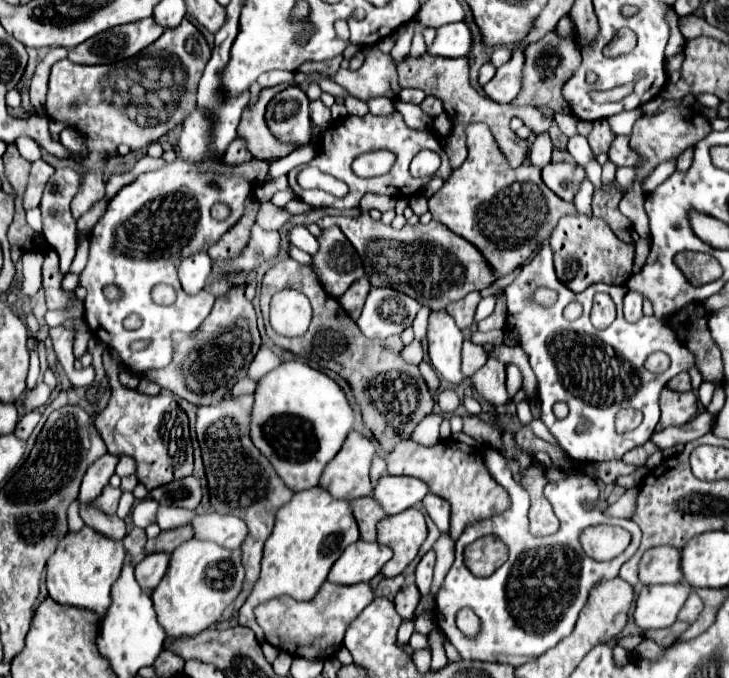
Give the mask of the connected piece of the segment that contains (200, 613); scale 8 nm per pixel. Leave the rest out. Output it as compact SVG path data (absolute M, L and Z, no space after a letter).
M191 538L171 552L169 568L153 590L151 600L155 604L157 620L165 628L169 638L195 636L213 626L227 606L233 604L243 586L243 564L241 550L229 550L215 542Z

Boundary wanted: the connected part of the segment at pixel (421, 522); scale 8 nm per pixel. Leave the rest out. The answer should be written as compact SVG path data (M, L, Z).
M407 508L395 516L387 516L377 524L377 542L389 546L395 554L383 566L387 578L399 576L417 556L427 538L425 518L417 508Z

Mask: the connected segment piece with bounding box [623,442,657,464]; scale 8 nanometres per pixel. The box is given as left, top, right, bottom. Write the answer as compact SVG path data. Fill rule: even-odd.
M647 442L647 444L639 446L639 448L633 448L633 450L631 450L631 456L623 456L623 462L627 462L627 464L645 464L645 460L647 460L655 450L657 450L657 446L655 446L653 442Z

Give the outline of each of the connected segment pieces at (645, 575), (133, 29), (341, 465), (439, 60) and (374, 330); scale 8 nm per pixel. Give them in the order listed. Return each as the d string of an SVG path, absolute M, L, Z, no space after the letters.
M673 546L651 548L639 562L639 580L643 584L677 584L683 580L681 550Z
M153 16L109 28L81 46L69 50L69 60L75 64L115 64L135 56L163 34L163 28Z
M353 430L331 464L327 464L327 468L323 470L319 486L327 488L335 498L355 500L361 496L369 496L369 492L373 490L369 480L373 454L373 440Z
M425 52L423 56L417 56L417 58L415 58L415 56L409 54L409 56L405 56L405 60L399 62L399 84L401 84L401 88L419 88L419 90L423 90L423 92L429 94L429 96L439 98L439 100L443 102L445 112L447 112L451 118L455 118L455 120L467 120L467 122L463 122L463 126L469 124L469 122L485 122L485 124L491 128L491 132L493 132L493 136L495 136L495 142L497 142L497 146L501 148L501 152L503 152L503 156L507 158L507 162L509 162L511 168L521 166L523 160L527 158L527 154L529 154L529 144L527 144L527 140L521 140L521 138L509 128L509 120L511 120L513 116L517 116L517 112L519 112L519 110L515 110L517 106L513 106L513 104L497 104L497 102L493 102L493 100L489 100L489 98L477 94L477 90L469 84L469 62L467 62L467 58L445 58L445 56L433 56L433 54L429 54L429 52Z
M371 288L357 324L367 338L387 338L411 326L419 308L415 298L399 290Z

